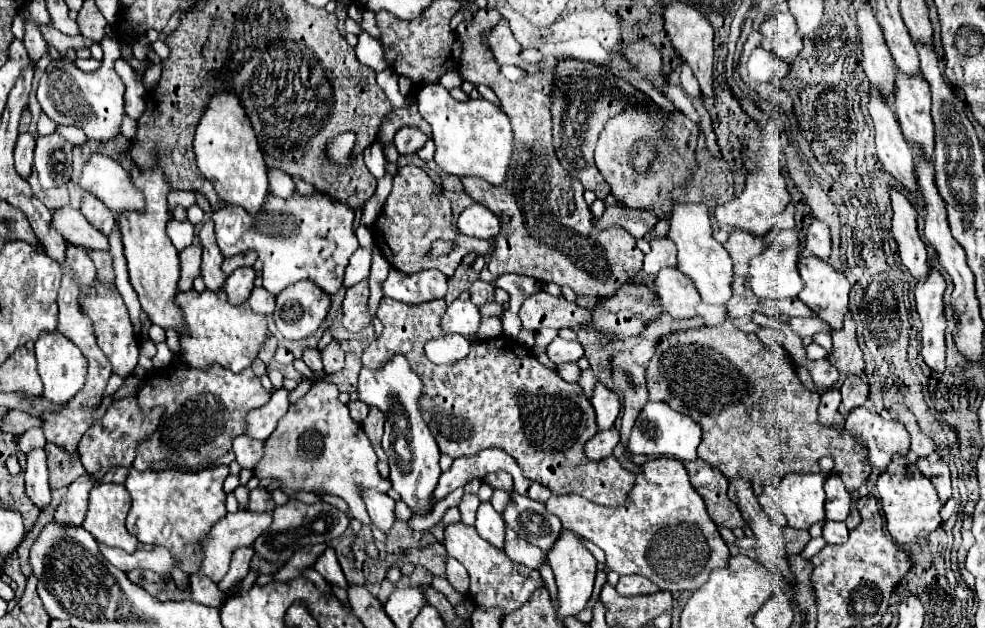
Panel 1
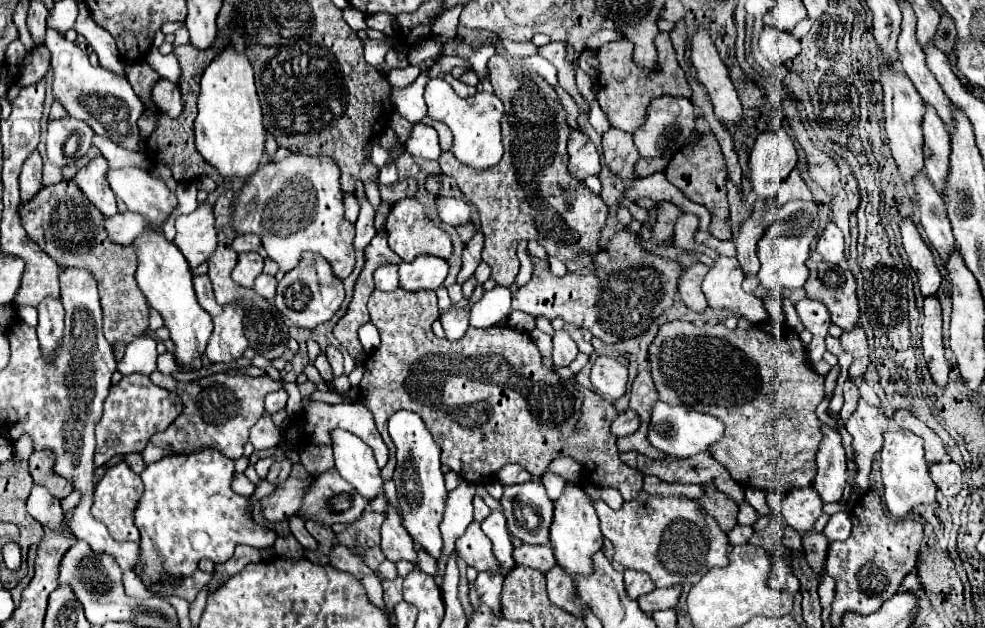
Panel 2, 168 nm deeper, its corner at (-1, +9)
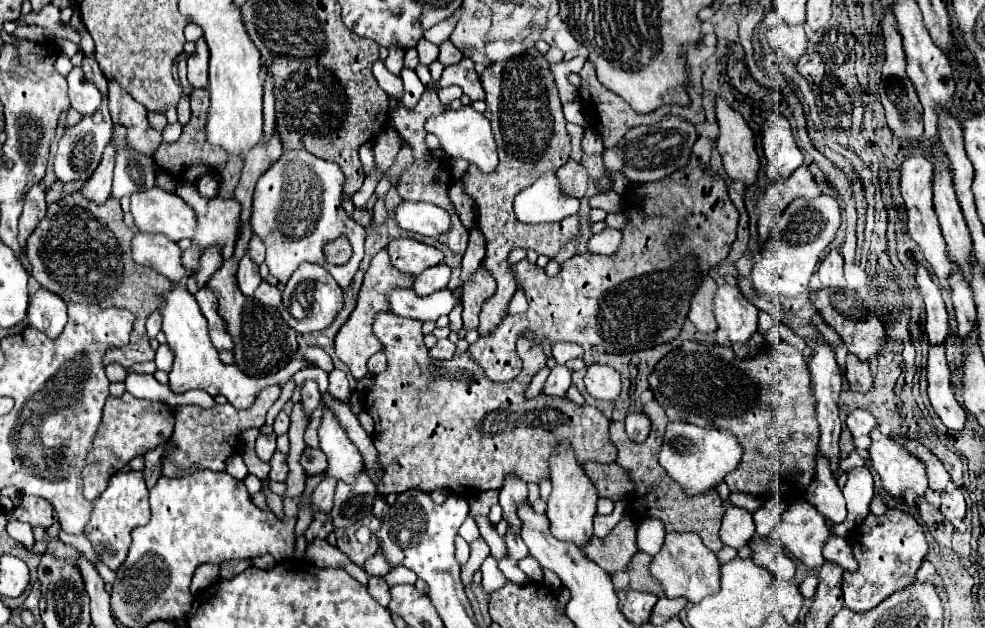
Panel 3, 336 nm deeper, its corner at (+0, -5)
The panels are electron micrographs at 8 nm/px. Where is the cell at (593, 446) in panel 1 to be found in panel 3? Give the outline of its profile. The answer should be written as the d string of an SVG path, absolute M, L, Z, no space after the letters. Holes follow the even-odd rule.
M633 413L625 419L625 431L629 439L635 443L643 443L649 435L649 429L651 429L651 423L643 413Z

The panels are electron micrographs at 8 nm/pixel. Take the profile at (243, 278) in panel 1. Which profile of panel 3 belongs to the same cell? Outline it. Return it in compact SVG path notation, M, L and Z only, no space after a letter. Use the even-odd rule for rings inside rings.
M247 255L239 261L239 271L237 271L237 281L239 281L239 289L243 295L253 295L255 287L259 287L259 283L263 281L259 275L259 265L253 263Z

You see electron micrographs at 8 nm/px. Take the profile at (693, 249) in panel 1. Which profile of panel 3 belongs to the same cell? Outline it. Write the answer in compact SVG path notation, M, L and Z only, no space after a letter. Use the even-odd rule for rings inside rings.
M721 285L713 299L713 313L721 329L729 333L733 343L747 343L757 331L759 309L751 305L735 285Z

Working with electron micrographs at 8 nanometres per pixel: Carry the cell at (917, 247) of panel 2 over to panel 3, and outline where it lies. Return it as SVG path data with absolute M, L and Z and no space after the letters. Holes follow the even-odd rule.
M913 261L913 265L915 265L915 279L917 279L919 291L921 291L923 301L925 301L925 309L927 309L925 331L927 331L929 343L941 343L947 337L947 311L945 311L941 291L933 283L931 273L927 271L925 265L921 265L917 261Z

